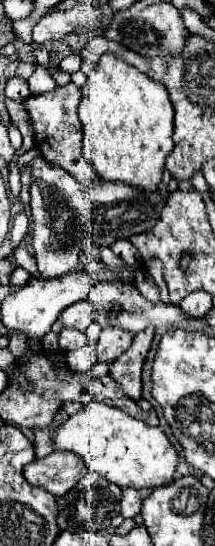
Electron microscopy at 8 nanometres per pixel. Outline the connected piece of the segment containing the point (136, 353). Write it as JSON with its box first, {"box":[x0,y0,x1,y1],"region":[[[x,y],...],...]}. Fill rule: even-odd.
{"box":[109,329,153,401],"region":[[[145,329],[137,333],[133,345],[127,349],[127,353],[117,357],[117,361],[109,371],[113,379],[121,383],[121,387],[125,389],[125,395],[129,395],[133,401],[141,399],[141,387],[143,387],[141,371],[143,371],[147,353],[151,349],[151,343],[153,343],[153,329]]]}

